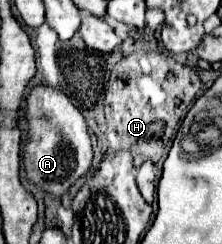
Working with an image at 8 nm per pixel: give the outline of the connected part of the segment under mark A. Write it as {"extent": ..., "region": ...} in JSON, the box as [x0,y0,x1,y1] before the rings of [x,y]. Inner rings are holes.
{"extent":[19,83,91,195],"region":[[[39,83],[31,87],[27,103],[21,109],[21,117],[23,119],[19,123],[19,129],[25,135],[21,161],[27,181],[45,193],[63,195],[79,177],[91,169],[91,139],[81,111],[71,103],[61,87]]]}

